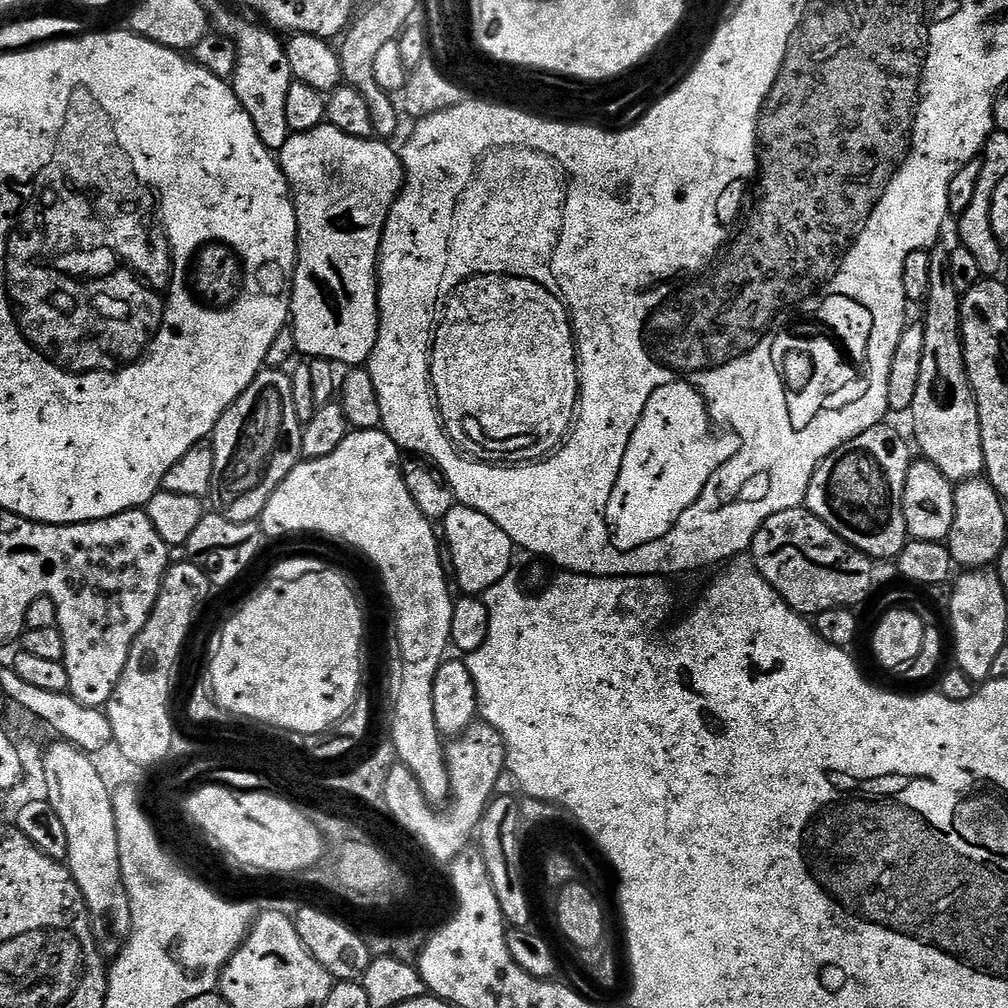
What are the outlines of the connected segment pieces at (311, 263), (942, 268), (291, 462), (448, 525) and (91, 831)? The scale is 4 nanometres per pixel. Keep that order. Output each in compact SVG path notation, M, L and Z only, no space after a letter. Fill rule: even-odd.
M320 124L314 130L293 132L288 137L286 146L278 153L280 169L292 188L292 201L296 207L296 221L298 234L296 235L296 273L292 279L292 310L290 313L290 333L296 348L301 352L301 357L312 360L331 360L333 365L352 364L348 366L364 366L372 359L373 350L380 342L380 301L378 299L378 261L380 259L380 240L386 235L388 215L393 212L396 200L402 195L404 187L404 162L401 153L379 138L367 140L354 138L350 134L342 134L332 124Z
M936 246L928 252L930 258L930 290L922 323L926 334L926 347L922 350L922 374L918 377L918 391L914 394L912 411L912 432L916 435L915 447L920 447L919 455L928 460L946 478L953 482L977 479L984 470L982 454L982 430L978 422L978 406L968 381L968 371L964 361L964 347L960 333L960 298L961 292L954 290L954 282L950 282L951 251L946 247Z
M265 367L246 386L246 390L222 414L212 431L214 478L211 495L216 496L215 511L230 522L259 521L266 502L278 486L301 463L302 425L294 414L292 378L287 371Z
M458 502L452 507L450 514L444 516L442 527L442 540L446 545L450 572L454 577L455 587L460 587L461 593L479 597L486 590L490 590L490 586L494 586L513 571L514 542L508 537L508 532L502 530L498 522L494 522L492 516Z
M61 740L54 742L45 747L42 760L49 790L48 801L54 806L58 818L62 818L62 826L66 830L66 866L86 902L98 950L106 958L114 958L130 938L132 919L130 898L126 894L118 850L118 826L112 805L113 793L102 782L89 753Z

